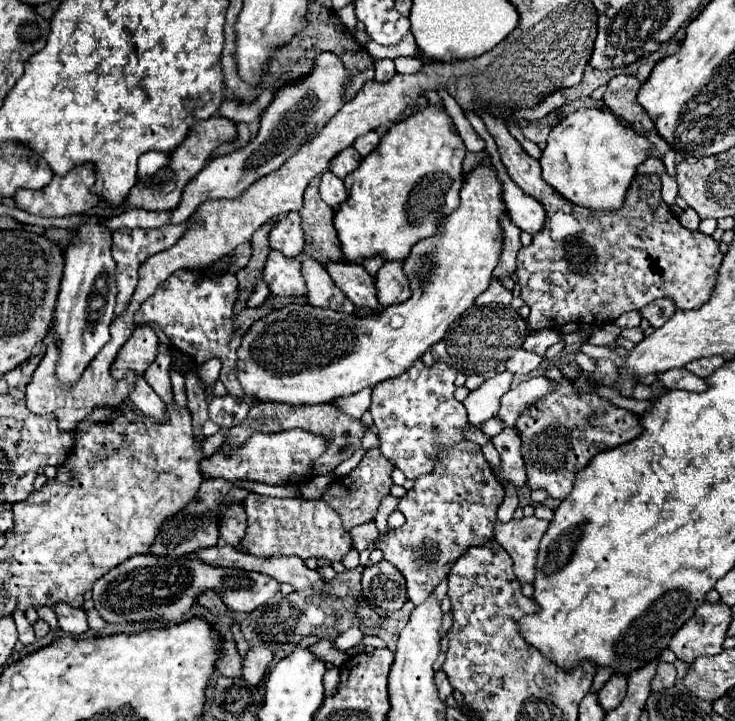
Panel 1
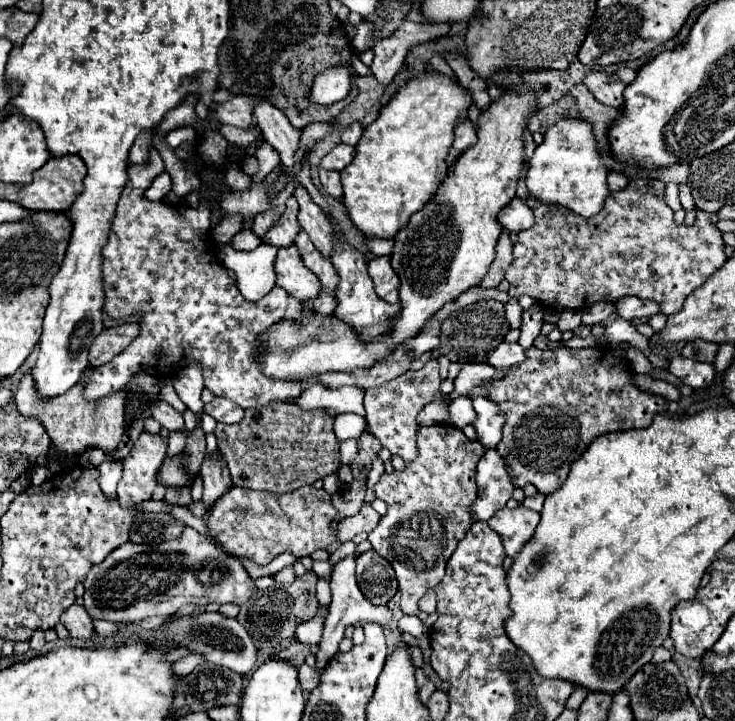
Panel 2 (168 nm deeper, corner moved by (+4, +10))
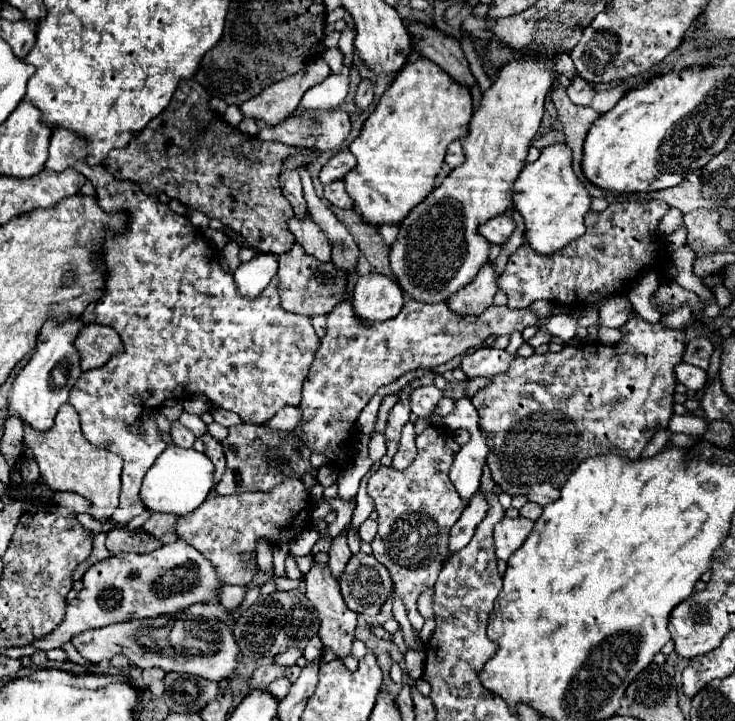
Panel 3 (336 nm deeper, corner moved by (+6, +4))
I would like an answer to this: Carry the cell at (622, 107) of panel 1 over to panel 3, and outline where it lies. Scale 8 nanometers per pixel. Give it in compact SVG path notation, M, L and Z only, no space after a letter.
M574 77L568 87L568 97L576 105L590 105L592 97L594 97L594 87L588 81L584 81L582 77Z

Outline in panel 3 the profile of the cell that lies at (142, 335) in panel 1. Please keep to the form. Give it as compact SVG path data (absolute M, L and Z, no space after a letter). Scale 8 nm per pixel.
M90 323L80 331L76 347L80 353L82 371L102 367L116 353L122 353L120 335L112 327L104 327L98 323Z

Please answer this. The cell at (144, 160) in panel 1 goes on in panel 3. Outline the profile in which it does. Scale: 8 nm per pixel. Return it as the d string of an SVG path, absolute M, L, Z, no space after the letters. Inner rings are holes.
M70 131L52 133L46 167L52 171L62 171L68 167L80 171L94 185L102 211L108 215L124 213L128 219L128 225L122 233L110 229L104 231L102 261L106 265L106 287L102 299L96 303L96 323L116 329L124 343L124 353L114 355L100 369L82 373L76 385L70 389L68 403L72 403L78 411L86 439L96 447L108 447L124 459L120 505L116 507L112 521L128 523L144 511L140 499L142 479L158 455L166 449L166 443L158 435L158 425L152 419L154 411L150 409L160 407L166 399L186 399L202 393L216 407L230 409L244 421L266 423L282 407L300 403L302 385L310 363L314 361L320 339L310 323L310 317L294 315L282 309L276 281L272 281L258 299L244 299L238 295L232 275L222 271L218 255L212 253L200 229L196 229L188 217L170 211L170 207L160 203L158 197L142 193L138 183L118 181L102 171L102 167L86 165L84 157L84 145L80 139L76 139L76 135L70 135ZM148 397L150 407L142 407L144 399ZM140 421L142 427L134 427Z

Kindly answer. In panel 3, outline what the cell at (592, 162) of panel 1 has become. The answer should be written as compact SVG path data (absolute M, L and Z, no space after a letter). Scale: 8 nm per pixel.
M566 143L548 145L534 163L528 163L514 183L514 207L524 215L526 239L538 253L550 255L572 239L584 235L584 217L590 211L590 193L572 169L572 155Z

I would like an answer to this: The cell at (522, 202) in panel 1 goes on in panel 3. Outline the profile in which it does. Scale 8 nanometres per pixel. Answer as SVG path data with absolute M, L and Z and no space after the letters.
M504 213L504 215L498 215L498 217L490 219L488 223L480 225L478 231L480 231L488 241L498 243L498 245L504 245L504 243L510 239L510 235L514 233L514 229L516 229L514 219Z

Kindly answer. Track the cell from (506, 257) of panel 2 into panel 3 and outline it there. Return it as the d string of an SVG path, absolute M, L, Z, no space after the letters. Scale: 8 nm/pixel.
M488 261L470 285L462 287L450 297L448 307L460 315L480 315L486 307L492 305L492 299L498 291L496 281L498 281L496 265Z

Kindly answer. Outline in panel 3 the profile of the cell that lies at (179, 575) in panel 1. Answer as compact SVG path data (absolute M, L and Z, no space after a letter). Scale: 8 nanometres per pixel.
M182 539L168 543L152 553L118 553L110 555L94 563L82 577L82 591L74 601L68 601L64 621L46 637L34 641L22 649L8 649L2 651L4 655L18 659L28 657L36 649L54 649L62 643L70 641L76 633L106 627L110 623L124 623L124 621L138 621L146 617L160 617L172 615L188 609L194 603L210 603L220 597L220 589L224 583L218 579L218 571L214 571L212 563L200 551L194 551Z

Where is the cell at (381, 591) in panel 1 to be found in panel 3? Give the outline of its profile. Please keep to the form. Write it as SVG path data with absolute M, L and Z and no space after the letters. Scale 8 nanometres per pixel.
M356 553L340 577L342 597L354 613L374 617L392 593L388 569L374 555Z

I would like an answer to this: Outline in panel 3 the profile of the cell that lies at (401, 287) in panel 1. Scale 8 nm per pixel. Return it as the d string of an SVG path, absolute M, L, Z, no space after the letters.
M370 273L358 277L354 285L354 313L366 323L392 319L404 305L404 293L396 281L386 275Z

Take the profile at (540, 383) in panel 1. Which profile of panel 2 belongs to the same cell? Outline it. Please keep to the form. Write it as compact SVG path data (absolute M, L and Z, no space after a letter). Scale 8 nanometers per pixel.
M482 395L472 397L476 419L474 419L474 429L478 435L478 443L482 443L484 451L492 449L498 445L502 437L502 425L504 425L504 415L498 411L498 405L488 401Z

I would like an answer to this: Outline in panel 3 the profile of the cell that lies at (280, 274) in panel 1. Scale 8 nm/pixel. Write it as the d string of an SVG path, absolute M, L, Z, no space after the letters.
M298 243L286 255L280 257L276 279L282 307L286 311L300 313L306 317L328 315L334 309L334 305L340 303L346 295L346 273L336 269L332 263L320 263L318 259L306 255Z

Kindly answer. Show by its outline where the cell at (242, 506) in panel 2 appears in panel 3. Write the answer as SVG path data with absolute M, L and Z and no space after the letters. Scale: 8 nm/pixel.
M286 479L278 487L274 487L272 491L266 491L266 493L236 493L236 495L226 495L226 497L210 493L210 499L206 499L206 503L202 503L202 507L198 507L198 511L192 511L190 515L184 515L178 519L176 535L180 539L184 539L186 543L190 543L194 549L198 549L206 559L210 559L214 563L214 567L218 569L218 575L224 583L248 585L258 573L258 565L256 565L258 541L264 539L274 545L286 543L294 535L302 533L306 529L308 519L312 519L310 515L312 515L312 501L310 501L308 489L298 479Z

